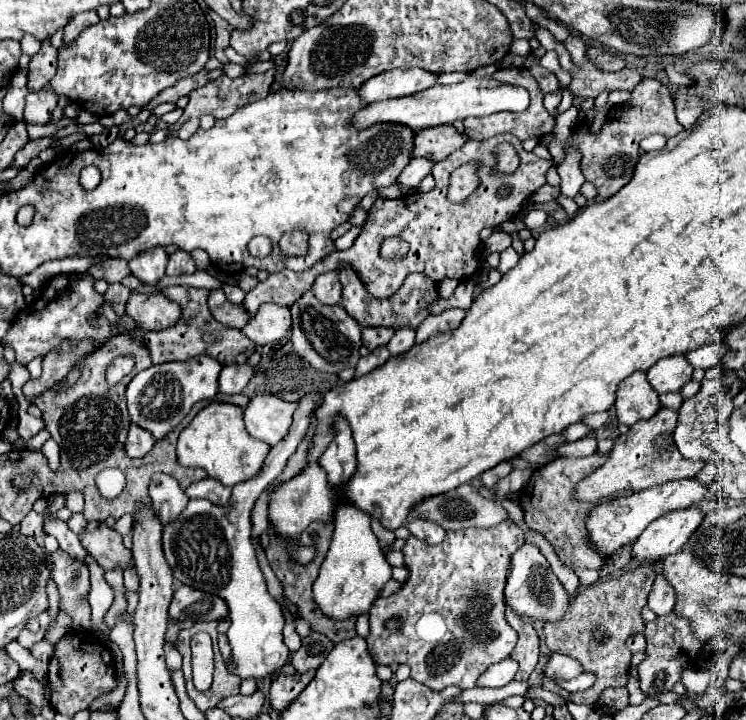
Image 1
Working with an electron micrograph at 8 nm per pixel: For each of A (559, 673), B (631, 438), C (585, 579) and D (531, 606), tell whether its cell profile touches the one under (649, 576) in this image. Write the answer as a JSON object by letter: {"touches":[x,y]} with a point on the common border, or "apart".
{"A":{"touches":[570,656]},"B":"apart","C":{"touches":[591,584]},"D":{"touches":[564,613]}}

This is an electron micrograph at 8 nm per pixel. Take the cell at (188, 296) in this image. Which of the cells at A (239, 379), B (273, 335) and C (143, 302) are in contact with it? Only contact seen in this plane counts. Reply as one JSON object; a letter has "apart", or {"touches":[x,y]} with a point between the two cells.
{"A":{"touches":[233,364]},"B":{"touches":[248,338]},"C":{"touches":[177,318]}}

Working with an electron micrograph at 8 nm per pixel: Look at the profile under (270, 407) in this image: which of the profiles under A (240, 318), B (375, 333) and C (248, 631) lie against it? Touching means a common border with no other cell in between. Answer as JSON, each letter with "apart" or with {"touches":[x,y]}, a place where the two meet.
{"A":"apart","B":"apart","C":{"touches":[290,425]}}

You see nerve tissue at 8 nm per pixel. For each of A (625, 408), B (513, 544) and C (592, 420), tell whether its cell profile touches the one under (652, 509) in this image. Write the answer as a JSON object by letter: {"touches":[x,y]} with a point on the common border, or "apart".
{"A":"apart","B":"apart","C":"apart"}

